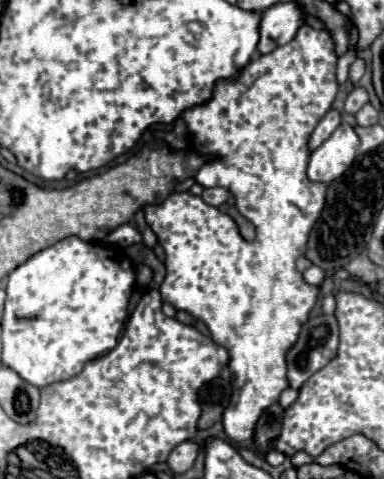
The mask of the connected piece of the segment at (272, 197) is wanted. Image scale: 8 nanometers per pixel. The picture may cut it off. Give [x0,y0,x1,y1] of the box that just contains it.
[145,25,339,449]

